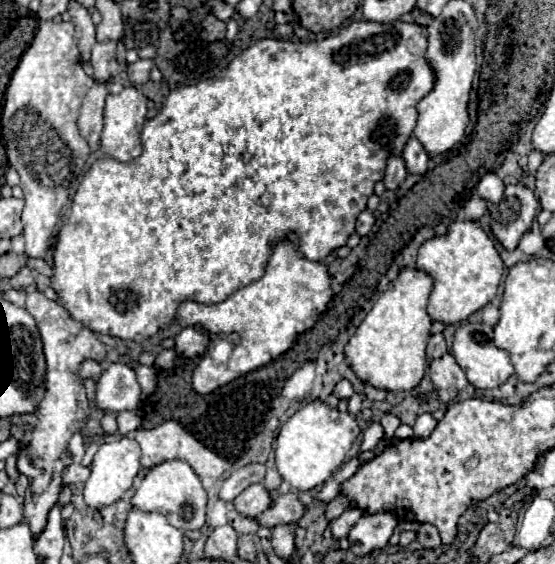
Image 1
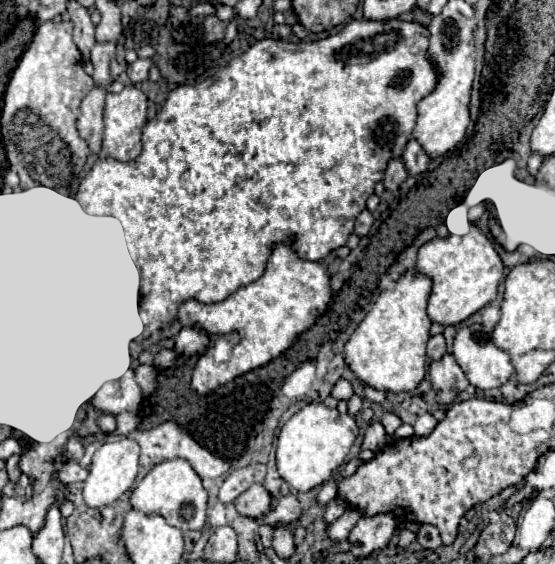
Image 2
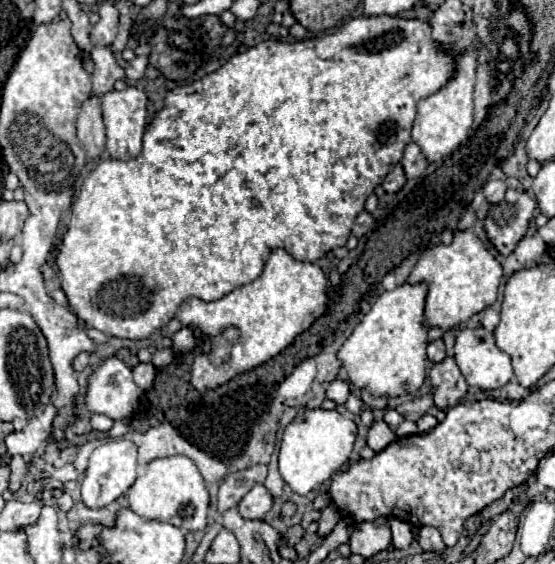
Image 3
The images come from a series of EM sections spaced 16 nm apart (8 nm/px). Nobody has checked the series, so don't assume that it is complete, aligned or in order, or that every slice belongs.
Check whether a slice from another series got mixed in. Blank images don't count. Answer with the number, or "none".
none

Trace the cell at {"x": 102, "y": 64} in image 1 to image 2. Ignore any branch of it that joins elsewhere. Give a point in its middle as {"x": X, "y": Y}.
{"x": 103, "y": 56}

